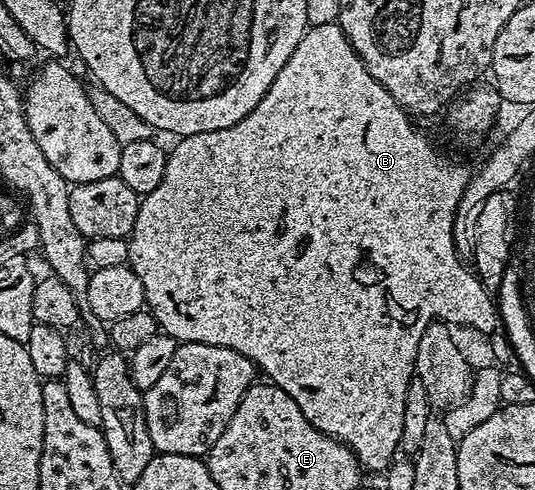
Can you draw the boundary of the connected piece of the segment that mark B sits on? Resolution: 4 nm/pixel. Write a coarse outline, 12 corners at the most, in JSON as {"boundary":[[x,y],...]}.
{"boundary":[[338,24],[173,142],[130,260],[389,470],[464,162]]}

